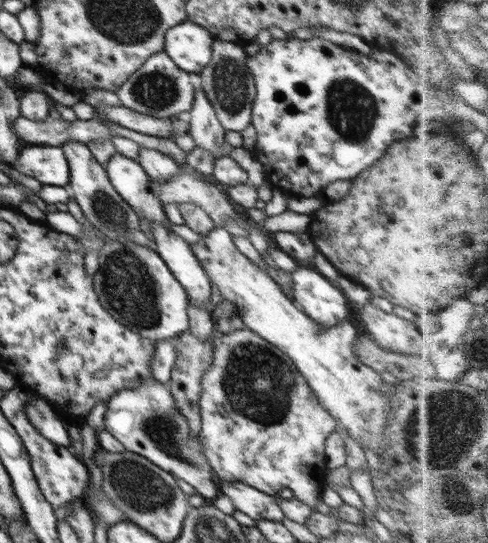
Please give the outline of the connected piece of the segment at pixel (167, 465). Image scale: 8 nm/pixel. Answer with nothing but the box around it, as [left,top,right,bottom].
[105,379,220,501]

